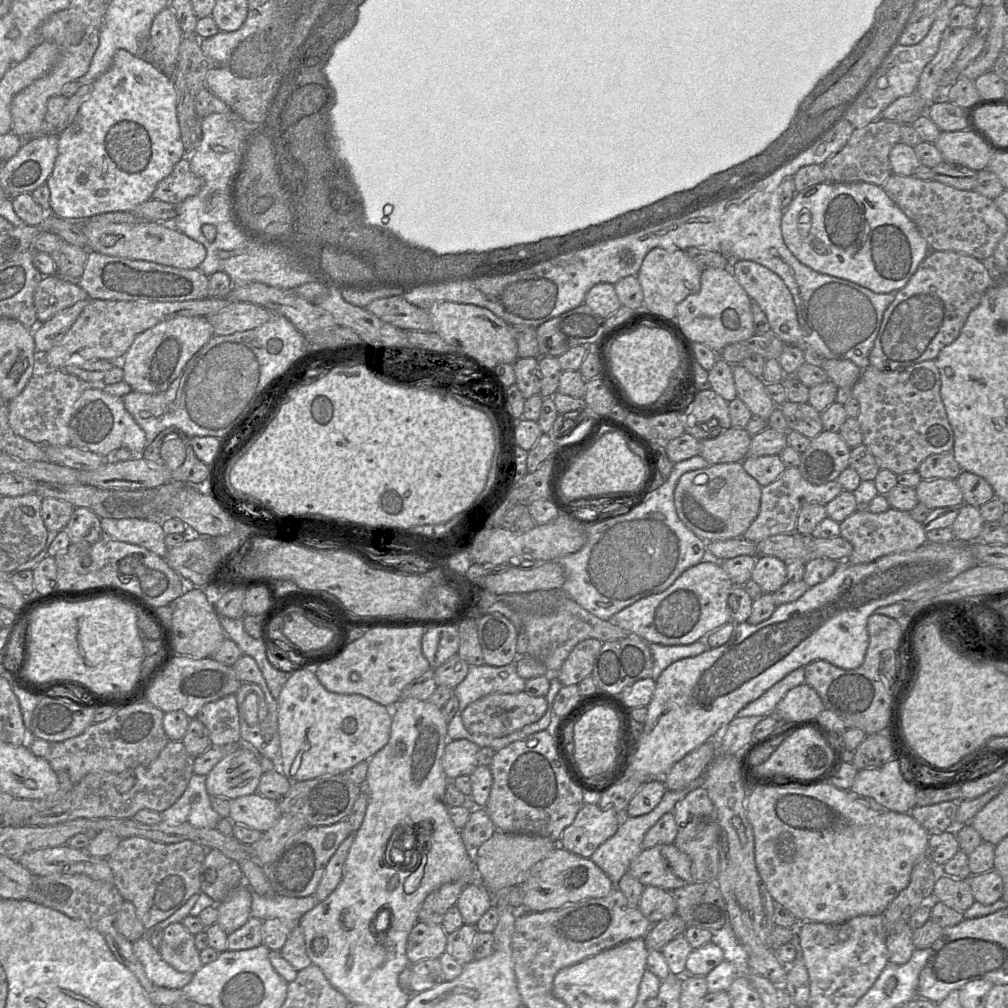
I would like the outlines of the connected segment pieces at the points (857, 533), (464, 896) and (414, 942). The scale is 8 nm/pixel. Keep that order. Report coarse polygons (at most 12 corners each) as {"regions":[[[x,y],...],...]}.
{"regions":[[[859,508],[840,523],[853,550],[869,563],[927,542],[908,511]],[[468,883],[455,904],[465,924],[475,925],[494,905],[490,891]],[[418,922],[407,940],[409,962],[446,952],[441,924]]]}

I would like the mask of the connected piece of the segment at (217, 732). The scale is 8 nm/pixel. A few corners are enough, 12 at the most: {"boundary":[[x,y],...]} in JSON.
{"boundary":[[236,694],[205,704],[195,718],[211,746],[241,741]]}

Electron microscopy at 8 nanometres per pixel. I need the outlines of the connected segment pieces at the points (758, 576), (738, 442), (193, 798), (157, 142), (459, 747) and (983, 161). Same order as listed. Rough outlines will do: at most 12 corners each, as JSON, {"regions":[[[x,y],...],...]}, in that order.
{"regions":[[[758,556],[752,580],[763,593],[787,582],[786,563]],[[730,427],[700,441],[710,464],[742,462],[752,436]],[[193,774],[181,797],[160,813],[171,825],[215,828],[206,776]],[[118,49],[58,135],[49,213],[132,212],[185,156],[170,76]],[[448,741],[441,758],[447,778],[470,776],[478,745]],[[965,129],[941,132],[934,145],[944,162],[976,172],[990,151]]]}

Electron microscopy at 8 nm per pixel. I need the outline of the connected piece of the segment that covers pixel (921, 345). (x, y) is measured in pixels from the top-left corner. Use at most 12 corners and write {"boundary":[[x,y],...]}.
{"boundary":[[931,250],[885,310],[868,368],[926,360],[959,336],[993,281]]}

